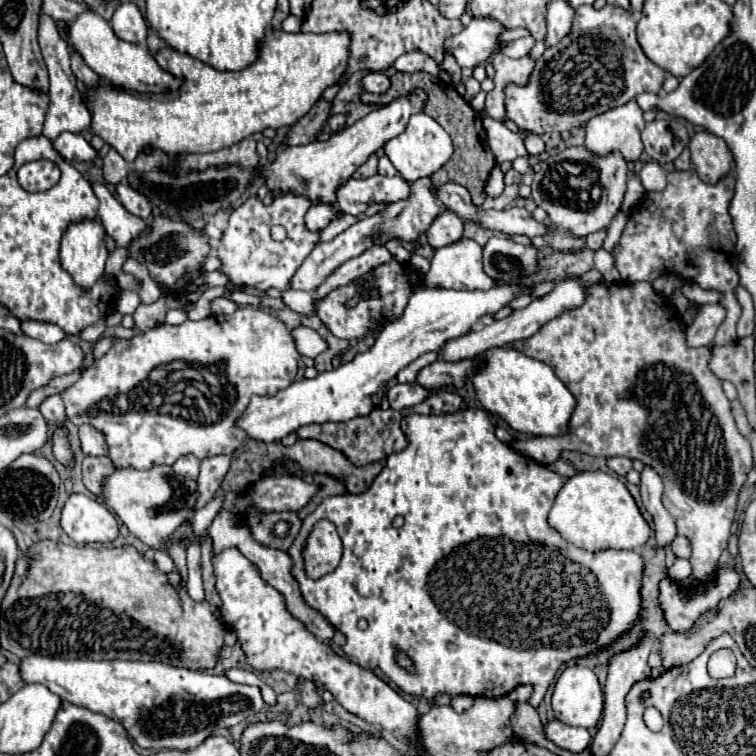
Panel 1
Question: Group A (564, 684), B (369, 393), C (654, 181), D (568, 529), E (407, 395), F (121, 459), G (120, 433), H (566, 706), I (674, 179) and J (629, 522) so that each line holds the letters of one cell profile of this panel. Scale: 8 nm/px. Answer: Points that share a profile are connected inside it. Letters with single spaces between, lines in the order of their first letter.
A H
B
C
D J
E
F G
I

